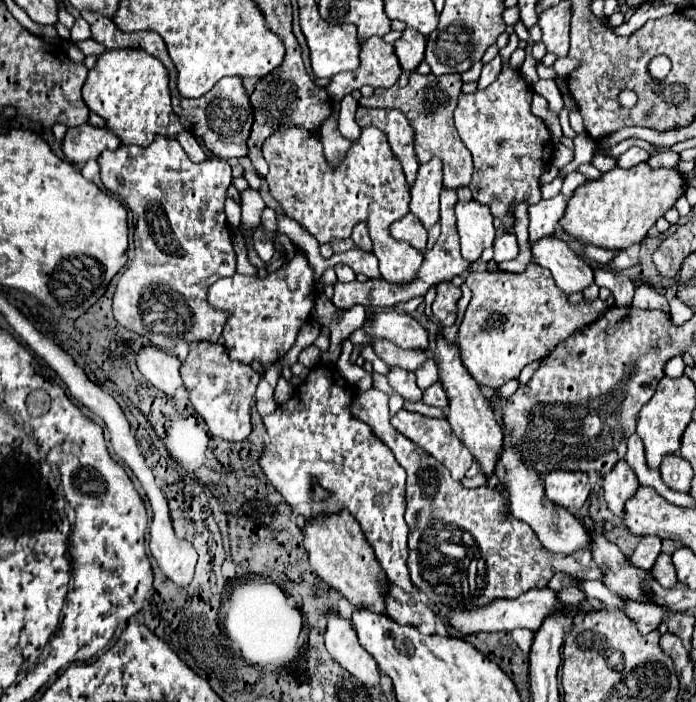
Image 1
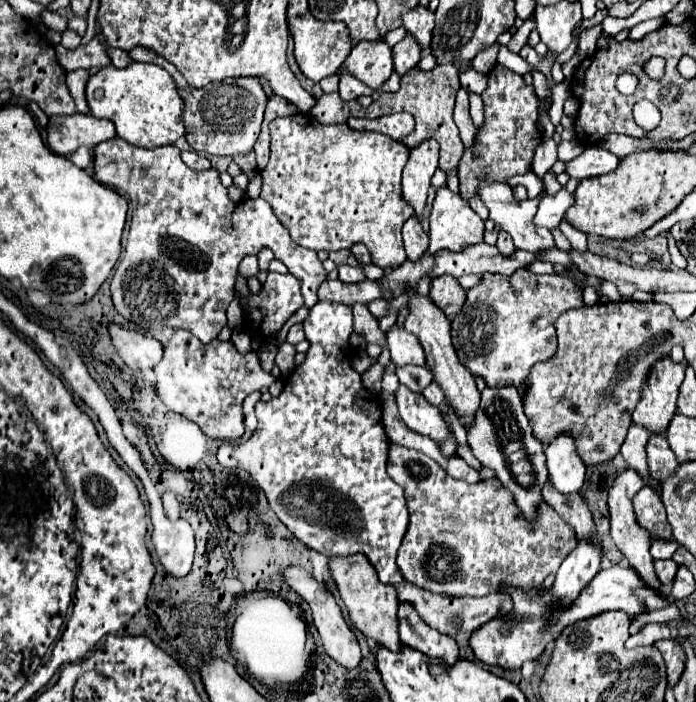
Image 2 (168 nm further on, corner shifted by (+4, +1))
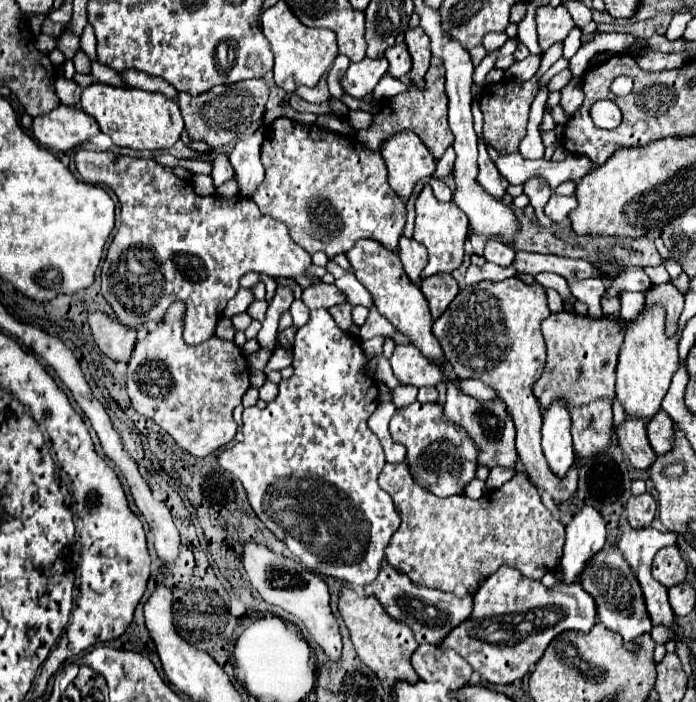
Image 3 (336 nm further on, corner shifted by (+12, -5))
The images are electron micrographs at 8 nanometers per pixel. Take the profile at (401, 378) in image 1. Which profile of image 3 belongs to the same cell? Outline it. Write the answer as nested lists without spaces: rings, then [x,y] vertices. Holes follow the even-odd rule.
[[[417,400],[407,407],[397,409],[391,417],[389,431],[393,441],[407,447],[407,465],[413,479],[431,493],[447,497],[453,493],[463,493],[465,485],[475,477],[477,469],[477,447],[461,429],[449,425],[443,417],[443,409],[437,403],[419,403]]]

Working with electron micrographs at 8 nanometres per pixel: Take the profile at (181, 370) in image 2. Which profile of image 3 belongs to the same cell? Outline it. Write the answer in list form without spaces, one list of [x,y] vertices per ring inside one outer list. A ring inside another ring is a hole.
[[[171,305],[163,323],[159,323],[157,329],[151,331],[145,339],[137,341],[127,369],[127,393],[131,405],[141,415],[153,419],[159,427],[163,427],[179,447],[197,457],[205,457],[235,437],[237,423],[233,419],[233,409],[241,403],[243,393],[251,387],[249,369],[241,349],[233,341],[223,341],[213,335],[209,341],[205,341],[205,345],[185,345],[181,337],[183,311],[185,309],[181,305]]]

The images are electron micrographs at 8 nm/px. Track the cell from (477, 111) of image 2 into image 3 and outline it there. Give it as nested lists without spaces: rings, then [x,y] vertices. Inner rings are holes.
[[[483,141],[479,143],[479,177],[477,177],[477,181],[485,187],[485,191],[489,191],[491,195],[495,195],[499,199],[505,195],[505,191],[509,187],[509,183],[501,177],[501,173],[491,163]]]

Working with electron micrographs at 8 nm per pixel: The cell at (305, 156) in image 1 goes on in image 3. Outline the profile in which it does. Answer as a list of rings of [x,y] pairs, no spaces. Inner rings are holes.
[[[279,117],[265,129],[261,163],[265,167],[265,181],[251,199],[257,203],[263,215],[285,223],[291,239],[309,255],[323,251],[329,259],[333,259],[335,255],[347,253],[359,239],[373,239],[389,251],[397,251],[407,211],[405,203],[387,183],[387,165],[381,153],[367,149],[355,137],[321,129],[317,123],[305,125],[287,117]]]

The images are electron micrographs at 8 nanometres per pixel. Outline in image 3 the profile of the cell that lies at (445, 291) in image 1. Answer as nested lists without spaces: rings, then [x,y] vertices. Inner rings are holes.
[[[439,273],[439,275],[433,275],[433,277],[425,277],[421,281],[421,291],[423,291],[423,295],[429,303],[433,319],[437,319],[449,307],[449,303],[457,297],[459,285],[451,275]]]

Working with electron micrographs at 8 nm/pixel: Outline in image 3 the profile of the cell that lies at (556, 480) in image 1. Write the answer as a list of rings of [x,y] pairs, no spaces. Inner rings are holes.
[[[555,401],[551,409],[543,411],[543,455],[557,477],[565,477],[575,463],[569,425],[571,421],[565,403]]]

